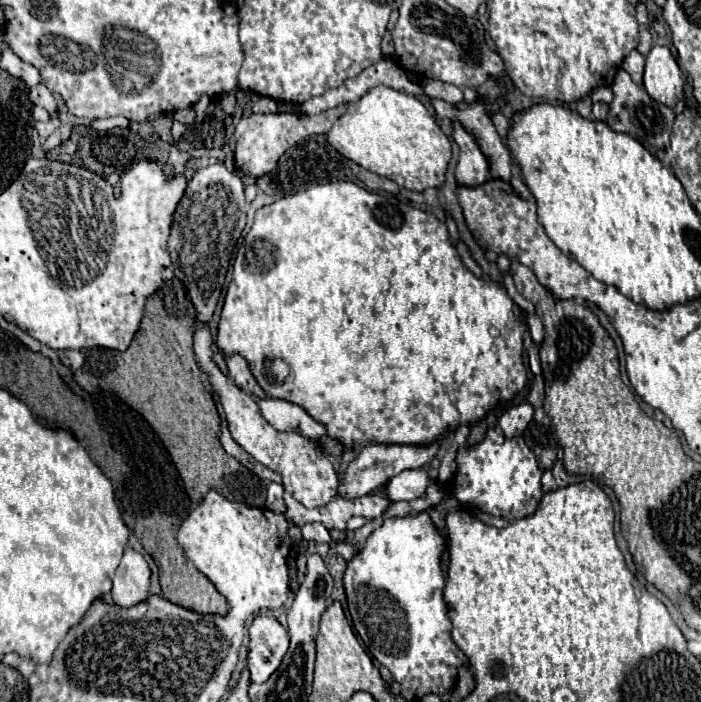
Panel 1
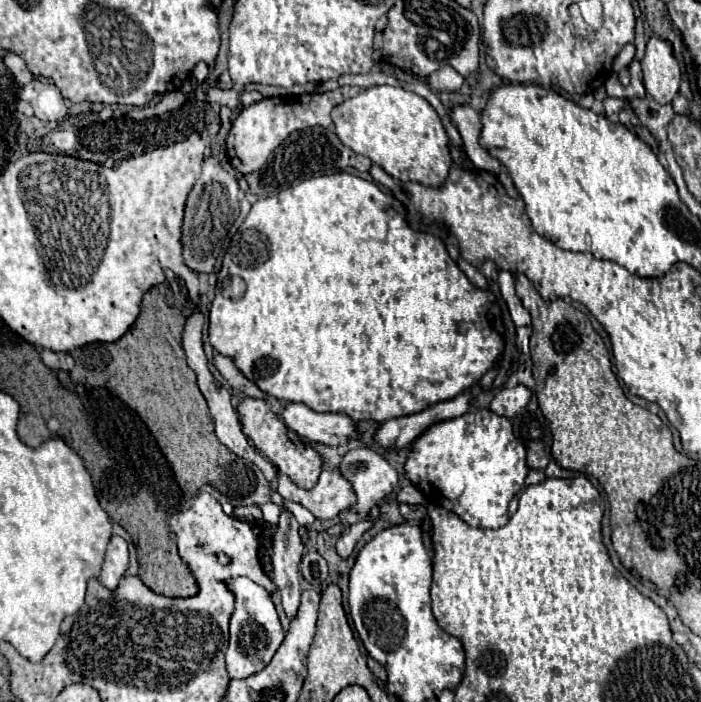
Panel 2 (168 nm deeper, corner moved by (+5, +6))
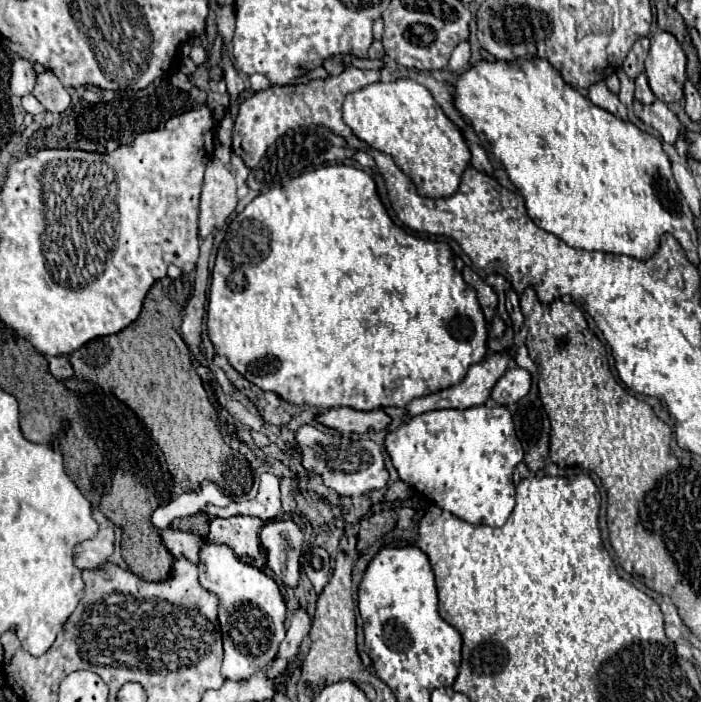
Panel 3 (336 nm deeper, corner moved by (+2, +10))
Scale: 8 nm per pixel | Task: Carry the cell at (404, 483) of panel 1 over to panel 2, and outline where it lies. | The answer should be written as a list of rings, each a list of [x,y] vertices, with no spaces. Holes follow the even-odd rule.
[[[370,448],[348,450],[338,464],[338,472],[354,488],[354,512],[370,512],[398,484],[398,472]]]

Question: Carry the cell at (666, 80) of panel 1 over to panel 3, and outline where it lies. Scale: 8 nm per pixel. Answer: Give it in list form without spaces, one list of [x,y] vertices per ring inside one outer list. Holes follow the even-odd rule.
[[[657,32],[651,38],[651,50],[645,60],[645,74],[653,94],[669,104],[683,98],[685,74],[685,52],[673,34]]]

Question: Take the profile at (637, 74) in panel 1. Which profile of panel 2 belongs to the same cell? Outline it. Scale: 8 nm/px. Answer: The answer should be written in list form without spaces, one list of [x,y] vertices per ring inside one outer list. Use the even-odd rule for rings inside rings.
[[[632,60],[630,74],[632,74],[632,80],[624,88],[626,90],[626,98],[644,98],[646,90],[644,90],[644,84],[642,84],[642,70],[640,70],[640,62],[638,60]]]

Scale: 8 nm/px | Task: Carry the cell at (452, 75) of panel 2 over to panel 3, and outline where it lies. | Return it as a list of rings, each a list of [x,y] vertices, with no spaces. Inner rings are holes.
[[[461,42],[455,50],[453,50],[453,54],[451,54],[451,60],[449,60],[449,64],[447,64],[447,70],[451,70],[451,72],[457,72],[457,70],[463,70],[465,66],[467,66],[467,62],[469,62],[469,42]]]

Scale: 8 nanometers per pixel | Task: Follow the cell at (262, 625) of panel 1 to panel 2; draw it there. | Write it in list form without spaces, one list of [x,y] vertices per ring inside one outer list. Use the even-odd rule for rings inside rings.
[[[232,578],[228,580],[228,588],[234,594],[234,612],[230,618],[230,644],[226,650],[226,670],[230,678],[248,678],[260,672],[276,654],[278,646],[284,640],[284,630],[278,620],[276,608],[272,604],[270,594],[252,582],[250,578]]]

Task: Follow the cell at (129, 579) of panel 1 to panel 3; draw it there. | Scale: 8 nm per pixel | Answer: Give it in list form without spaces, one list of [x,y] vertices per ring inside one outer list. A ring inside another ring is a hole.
[[[101,528],[93,540],[87,540],[83,542],[83,546],[79,546],[75,564],[85,570],[97,570],[111,558],[113,546],[115,546],[113,528]]]

